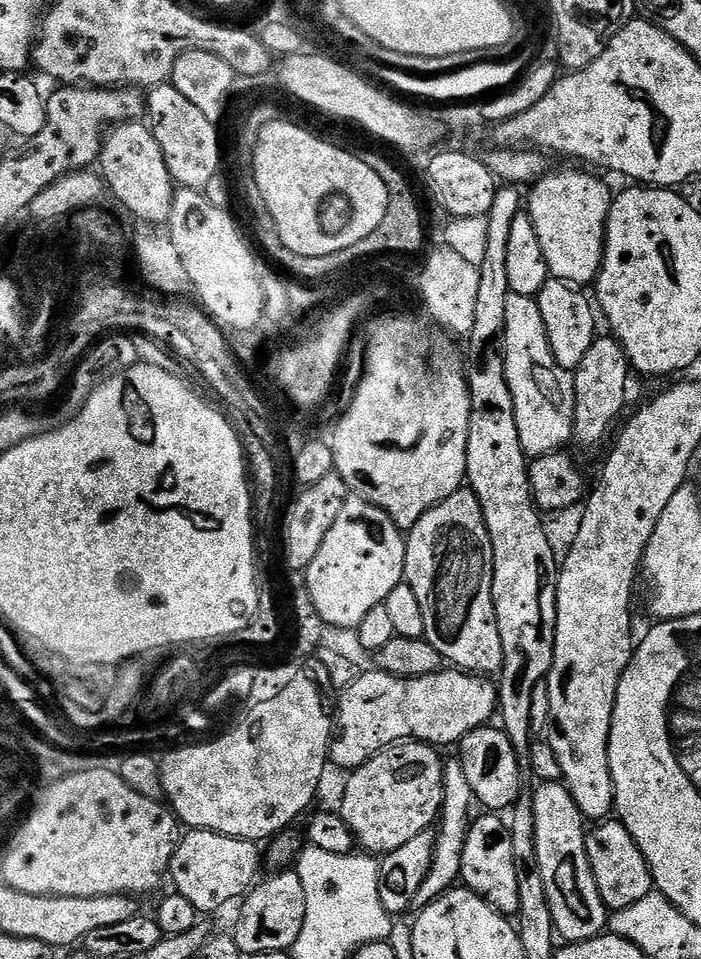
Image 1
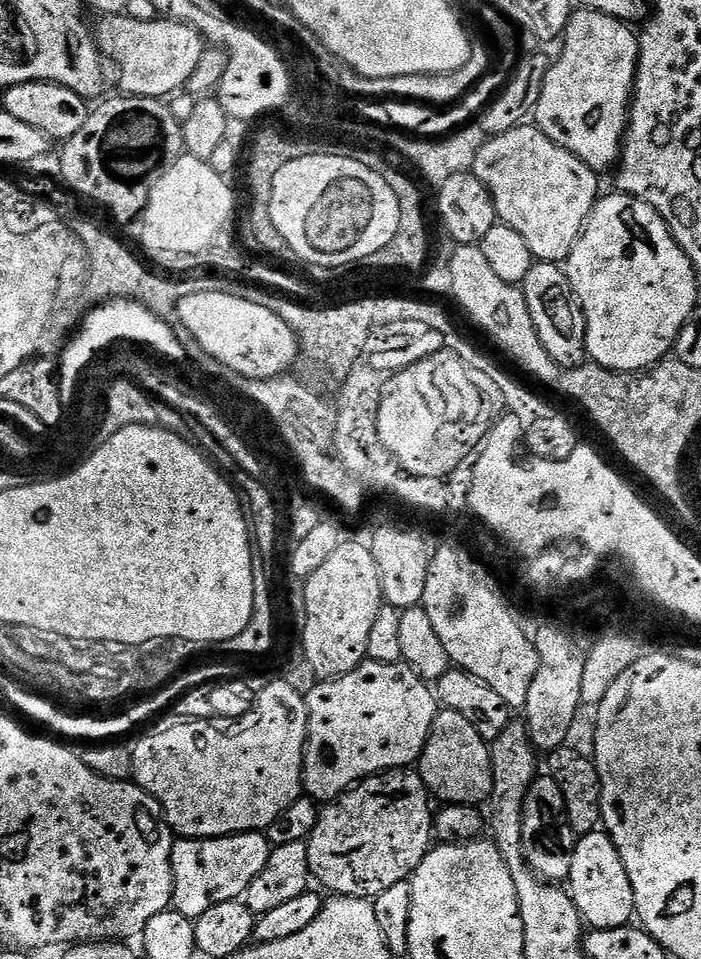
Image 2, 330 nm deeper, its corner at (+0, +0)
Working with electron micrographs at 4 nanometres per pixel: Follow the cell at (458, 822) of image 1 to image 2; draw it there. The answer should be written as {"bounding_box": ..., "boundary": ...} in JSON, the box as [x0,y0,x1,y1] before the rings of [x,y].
{"bounding_box":[418,710,492,806],"boundary":[[[440,710],[428,735],[424,753],[418,761],[418,771],[429,793],[437,801],[449,804],[480,806],[492,795],[491,750],[489,741],[474,730],[466,718],[457,712]]]}

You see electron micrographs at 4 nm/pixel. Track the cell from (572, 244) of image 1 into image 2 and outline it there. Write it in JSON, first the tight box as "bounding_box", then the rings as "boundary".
{"bounding_box":[471,126,602,262],"boundary":[[[521,126],[501,136],[485,139],[479,145],[471,171],[482,183],[487,184],[499,223],[510,226],[510,230],[518,230],[526,246],[530,246],[533,257],[540,262],[567,261],[602,192],[601,177],[590,166],[583,164],[570,150],[555,144],[544,131],[535,126]]]}

